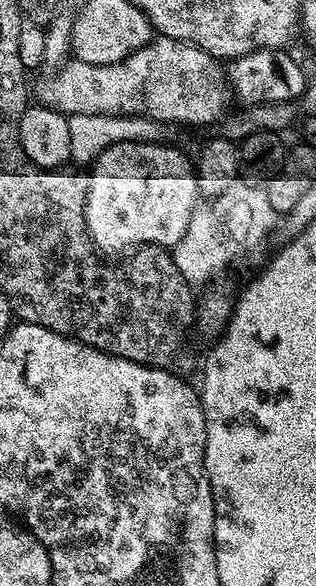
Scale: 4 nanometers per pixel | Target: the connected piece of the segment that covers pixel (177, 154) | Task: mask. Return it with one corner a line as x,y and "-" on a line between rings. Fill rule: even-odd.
116,143
92,164
85,224
94,248
102,256
121,255
150,245
172,249
187,233
203,188
194,164
192,167
183,152
169,146
173,145

